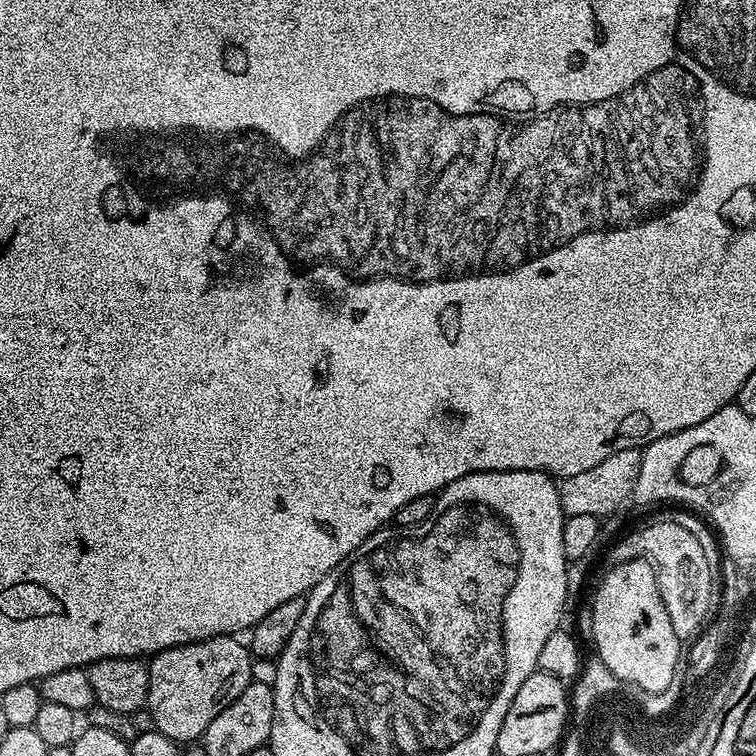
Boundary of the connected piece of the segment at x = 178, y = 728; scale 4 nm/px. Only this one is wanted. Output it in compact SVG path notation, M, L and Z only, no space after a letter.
M232 634L211 636L205 640L179 644L157 652L147 661L148 703L146 705L150 714L154 714L156 731L177 742L199 741L203 737L206 726L210 726L210 722L214 722L214 718L218 718L218 714L222 714L222 710L226 710L224 700L230 696L238 698L238 694L242 694L242 690L246 690L246 686L252 683L253 659L249 645L245 641L243 644L240 638Z

